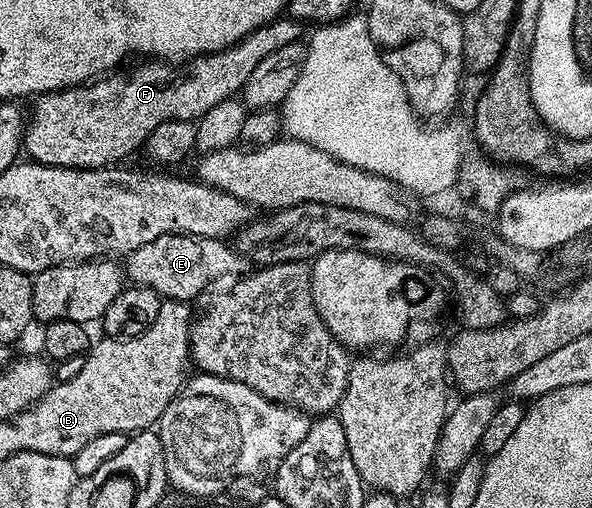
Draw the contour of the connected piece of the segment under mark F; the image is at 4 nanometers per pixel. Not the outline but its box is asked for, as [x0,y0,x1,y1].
[24,18,302,168]

